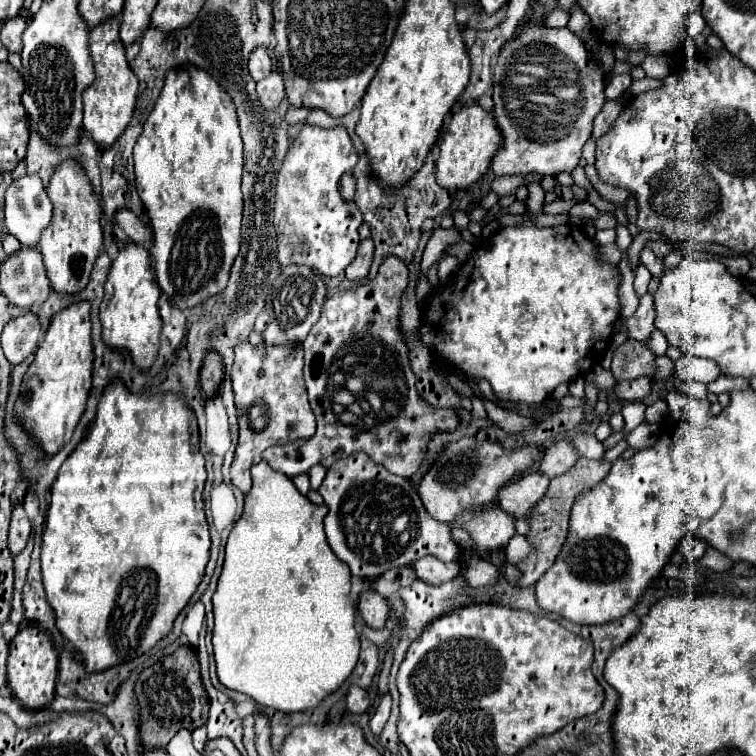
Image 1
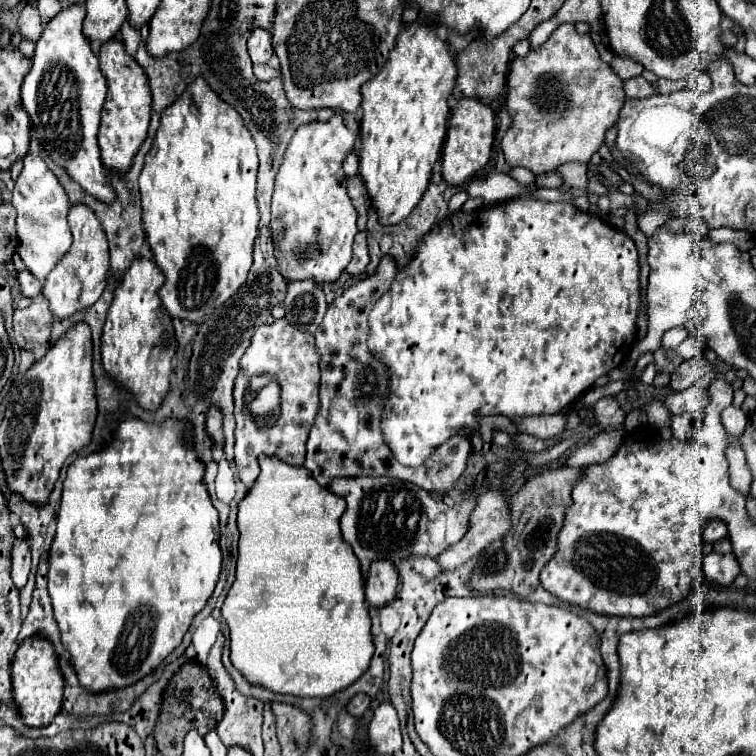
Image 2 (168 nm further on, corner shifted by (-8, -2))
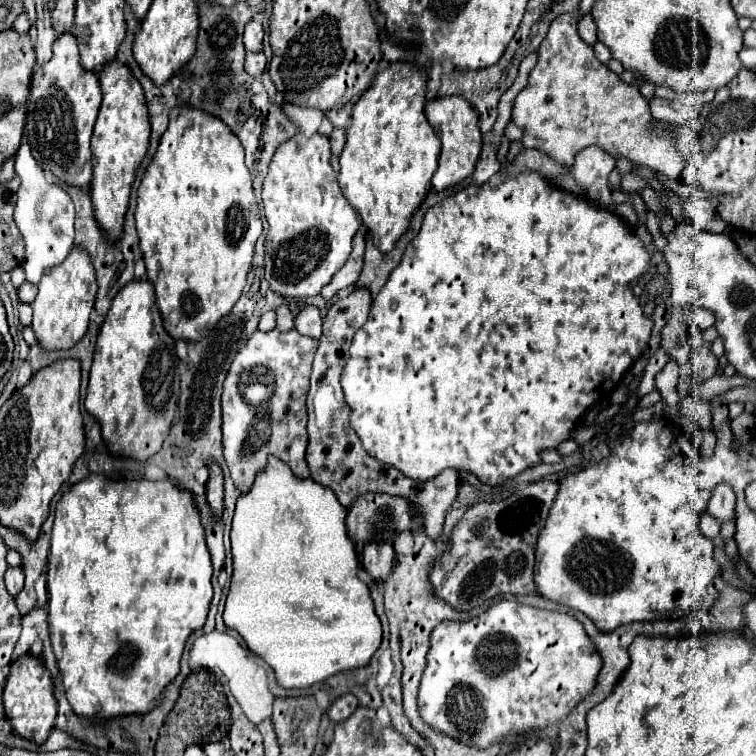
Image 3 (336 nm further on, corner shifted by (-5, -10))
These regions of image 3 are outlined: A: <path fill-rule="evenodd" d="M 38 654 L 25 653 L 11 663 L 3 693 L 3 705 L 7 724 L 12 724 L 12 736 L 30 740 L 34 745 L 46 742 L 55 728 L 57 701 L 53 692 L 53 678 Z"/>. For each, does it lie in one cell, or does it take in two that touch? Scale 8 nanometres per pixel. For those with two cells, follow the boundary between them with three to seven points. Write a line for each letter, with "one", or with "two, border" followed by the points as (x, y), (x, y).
A: one

